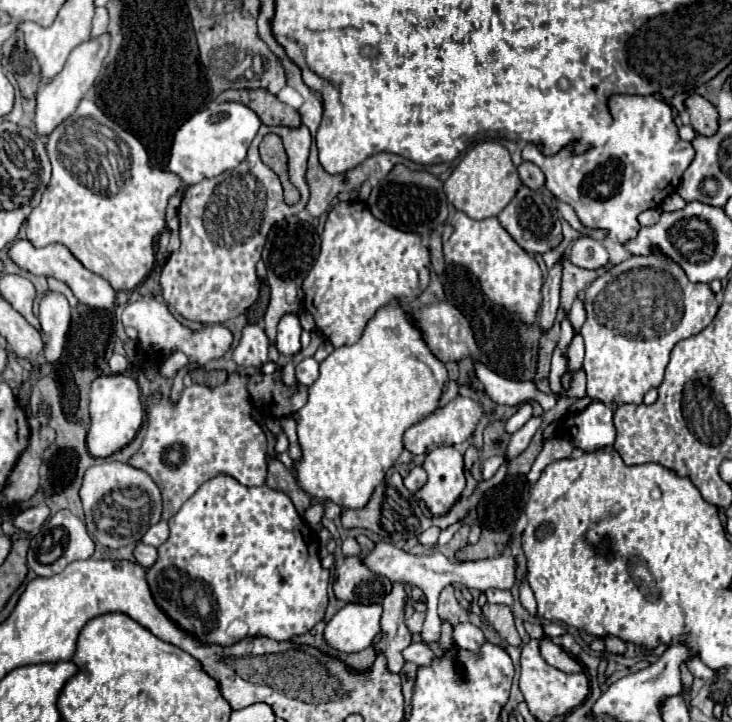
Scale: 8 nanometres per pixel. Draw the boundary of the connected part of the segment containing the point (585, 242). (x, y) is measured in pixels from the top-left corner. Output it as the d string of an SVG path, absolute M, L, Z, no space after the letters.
M582 236L570 248L570 262L580 268L602 268L608 264L608 250L602 242Z

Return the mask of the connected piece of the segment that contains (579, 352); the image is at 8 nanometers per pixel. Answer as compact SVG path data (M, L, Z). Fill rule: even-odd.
M576 332L574 334L574 338L572 338L572 342L570 342L570 346L566 348L566 352L564 352L564 358L568 360L568 368L566 368L566 372L562 374L562 388L570 388L570 384L572 384L572 376L578 372L578 370L582 370L582 360L584 360L584 340L582 340L582 334L580 332Z

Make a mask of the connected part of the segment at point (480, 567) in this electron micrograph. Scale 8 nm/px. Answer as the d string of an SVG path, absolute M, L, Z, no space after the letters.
M380 542L376 544L376 550L368 556L362 556L364 562L380 576L390 578L390 582L404 582L404 584L414 584L422 588L426 602L428 602L428 612L426 612L426 622L422 628L422 640L426 644L436 644L440 642L440 626L442 620L440 616L432 616L432 610L438 606L438 594L446 584L462 584L466 588L476 588L480 592L486 592L490 588L498 590L512 590L514 578L516 578L516 558L512 554L502 554L498 558L488 558L488 560L476 560L476 562L450 562L444 554L424 554L424 556L412 556L392 544Z

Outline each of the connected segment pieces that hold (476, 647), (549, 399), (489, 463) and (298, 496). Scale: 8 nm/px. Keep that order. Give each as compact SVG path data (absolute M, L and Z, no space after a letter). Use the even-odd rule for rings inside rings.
M458 624L454 626L452 630L452 636L454 636L454 642L462 648L462 650L470 650L474 654L480 652L486 636L482 634L480 628L476 628L474 624Z
M476 366L476 374L478 374L478 380L482 382L486 394L500 404L514 406L514 404L522 404L524 400L534 400L544 410L550 410L558 402L558 398L552 394L538 394L538 388L534 386L534 382L506 380L506 378L494 374L492 370L488 370L486 366Z
M495 456L486 460L482 469L482 476L484 480L490 479L503 464L504 460L505 459L501 456Z
M270 458L268 462L268 478L266 478L266 484L274 490L280 490L284 492L296 506L296 510L300 514L304 514L304 510L310 506L310 498L308 494L298 486L296 478L288 472L288 468L276 460L276 458Z

